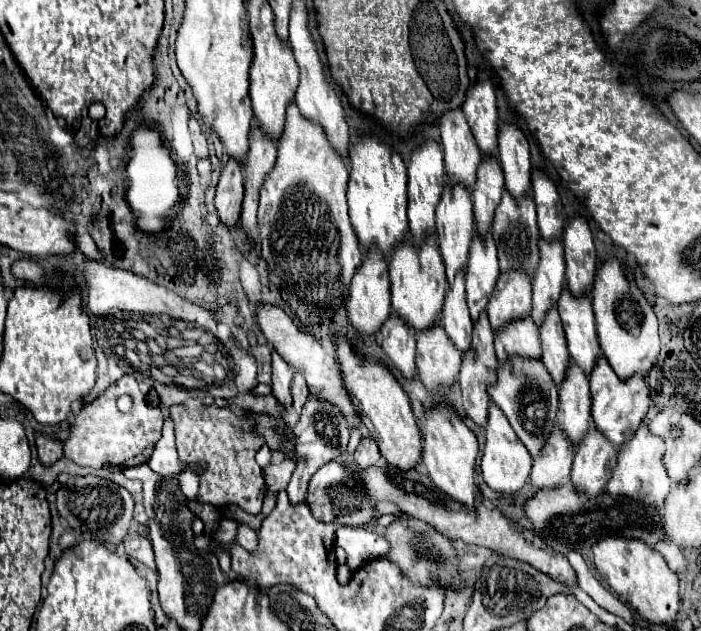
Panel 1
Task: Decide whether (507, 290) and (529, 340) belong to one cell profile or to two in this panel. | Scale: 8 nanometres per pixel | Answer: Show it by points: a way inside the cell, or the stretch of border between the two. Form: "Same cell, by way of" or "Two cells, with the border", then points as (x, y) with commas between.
Two cells, with the border (494, 331), (496, 329), (502, 329), (506, 325), (511, 324), (512, 321), (516, 320), (517, 318), (526, 317), (531, 313)

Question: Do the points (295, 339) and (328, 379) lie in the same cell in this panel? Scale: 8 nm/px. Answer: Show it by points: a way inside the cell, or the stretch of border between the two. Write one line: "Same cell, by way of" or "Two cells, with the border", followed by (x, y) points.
Same cell, by way of (308, 362)

